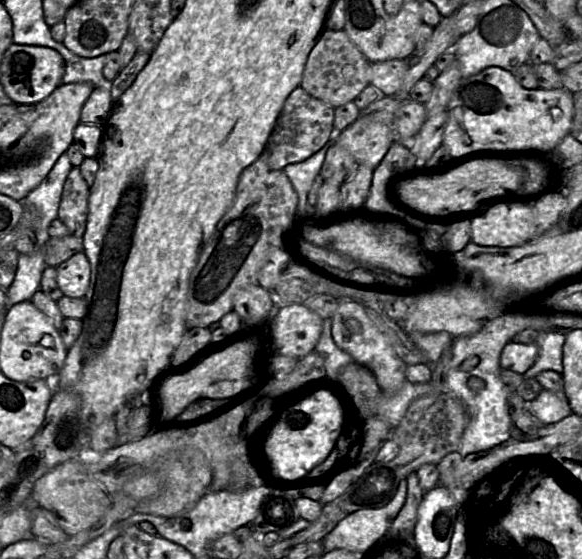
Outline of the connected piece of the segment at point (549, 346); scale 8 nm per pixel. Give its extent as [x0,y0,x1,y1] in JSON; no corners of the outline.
[523,333,566,378]

